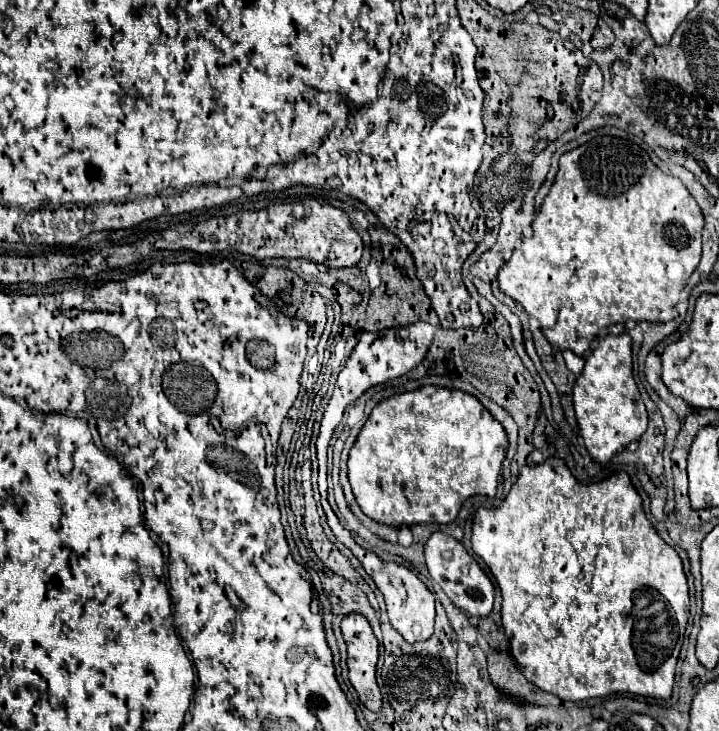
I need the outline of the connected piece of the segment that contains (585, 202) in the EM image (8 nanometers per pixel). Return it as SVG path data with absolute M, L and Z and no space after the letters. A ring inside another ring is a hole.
M597 136L585 144L581 144L579 148L565 152L559 160L559 172L557 178L551 186L551 192L547 194L547 198L541 204L539 216L533 220L533 236L525 238L521 248L517 248L511 256L509 262L505 262L497 274L497 284L499 290L507 296L511 296L515 302L519 302L523 306L523 310L537 318L541 324L541 332L545 334L545 338L557 346L559 350L571 350L577 356L585 356L587 350L591 348L591 342L597 338L601 328L607 328L611 324L617 322L669 322L675 318L675 308L679 304L679 294L685 286L685 280L695 272L699 258L701 258L701 232L703 232L703 214L697 206L697 202L693 200L693 196L687 192L687 188L683 186L683 182L675 176L669 176L665 172L661 172L649 158L649 154L635 142L625 140L625 138L611 138L611 136Z

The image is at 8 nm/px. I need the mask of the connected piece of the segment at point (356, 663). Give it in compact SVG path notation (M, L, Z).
M347 614L341 622L343 638L347 642L347 668L349 680L357 690L361 702L379 712L381 708L381 692L375 682L375 666L379 656L379 642L373 634L369 620L363 614Z

